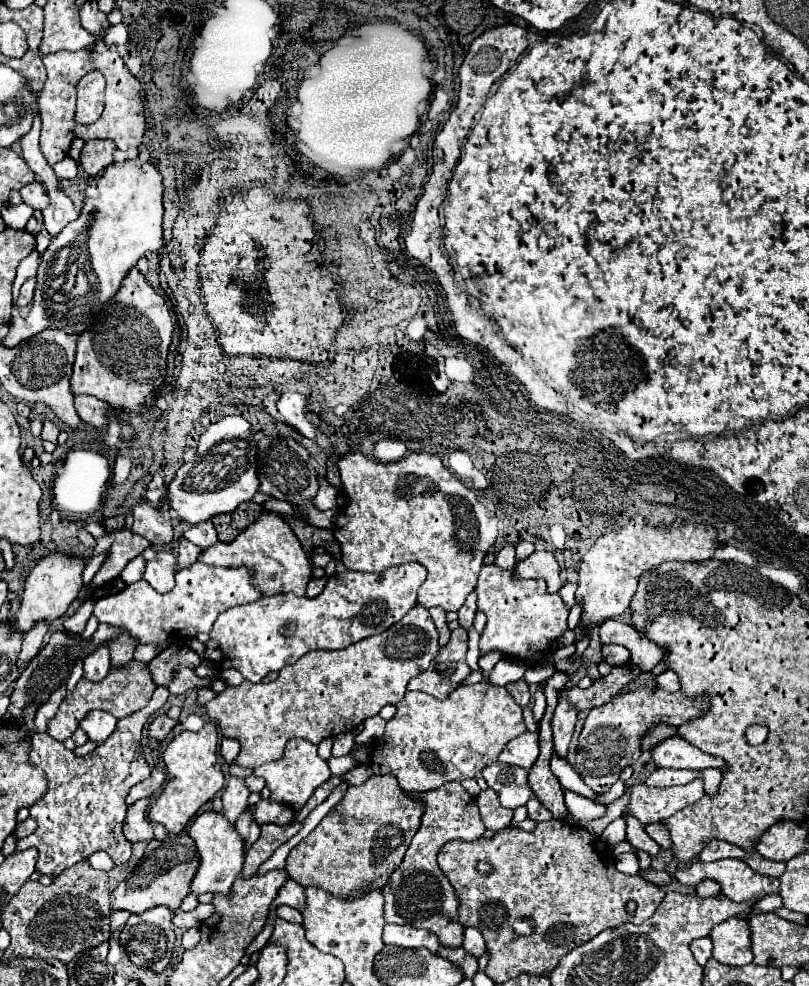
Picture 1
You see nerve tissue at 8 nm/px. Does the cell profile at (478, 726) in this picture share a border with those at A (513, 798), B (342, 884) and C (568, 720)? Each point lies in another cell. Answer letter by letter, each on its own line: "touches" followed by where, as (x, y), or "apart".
A: touches (488, 765)
B: touches (394, 776)
C: apart

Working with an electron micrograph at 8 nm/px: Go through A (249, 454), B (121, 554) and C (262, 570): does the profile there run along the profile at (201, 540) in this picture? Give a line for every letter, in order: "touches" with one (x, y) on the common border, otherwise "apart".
A: touches (200, 523)
B: apart
C: touches (210, 546)

